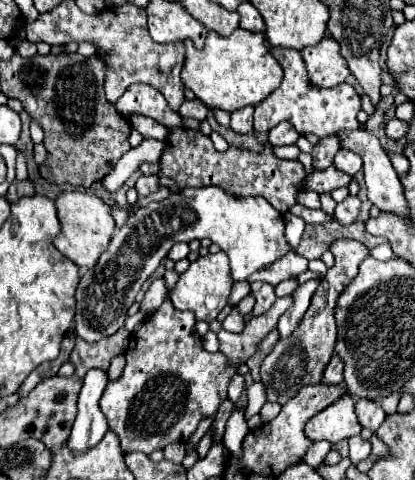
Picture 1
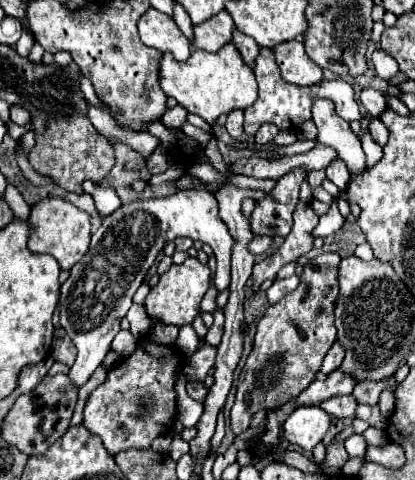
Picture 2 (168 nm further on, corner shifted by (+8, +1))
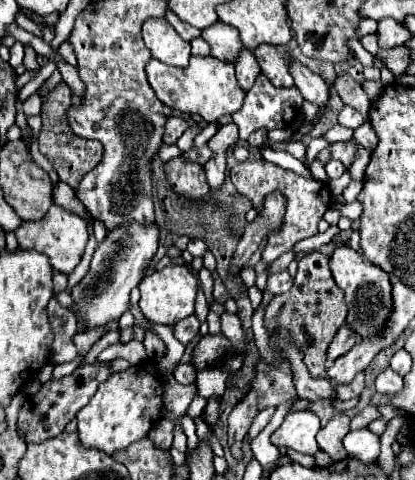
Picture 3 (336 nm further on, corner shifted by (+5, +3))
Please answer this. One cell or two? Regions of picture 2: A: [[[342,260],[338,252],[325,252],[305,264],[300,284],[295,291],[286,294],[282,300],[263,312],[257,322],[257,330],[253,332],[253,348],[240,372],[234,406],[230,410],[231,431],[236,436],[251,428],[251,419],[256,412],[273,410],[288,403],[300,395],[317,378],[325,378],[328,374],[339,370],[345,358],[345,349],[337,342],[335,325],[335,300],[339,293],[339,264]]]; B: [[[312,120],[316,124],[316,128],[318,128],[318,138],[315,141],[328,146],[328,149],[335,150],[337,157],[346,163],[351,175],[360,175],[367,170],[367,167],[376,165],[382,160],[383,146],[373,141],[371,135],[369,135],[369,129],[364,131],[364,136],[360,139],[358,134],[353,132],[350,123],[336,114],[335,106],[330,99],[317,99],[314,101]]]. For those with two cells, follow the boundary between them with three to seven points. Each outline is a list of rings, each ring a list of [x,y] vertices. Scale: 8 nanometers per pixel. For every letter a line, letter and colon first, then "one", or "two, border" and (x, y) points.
A: two, border (336, 341), (327, 349), (323, 356), (317, 373), (318, 377)
B: two, border (361, 139), (361, 147), (367, 166)

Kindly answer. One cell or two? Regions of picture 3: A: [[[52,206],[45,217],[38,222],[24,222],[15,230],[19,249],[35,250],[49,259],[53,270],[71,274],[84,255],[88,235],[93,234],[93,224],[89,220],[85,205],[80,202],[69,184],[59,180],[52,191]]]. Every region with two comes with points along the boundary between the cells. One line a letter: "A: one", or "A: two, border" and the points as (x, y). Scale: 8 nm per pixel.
A: two, border (54, 204), (65, 206), (76, 213), (85, 223), (88, 234)

